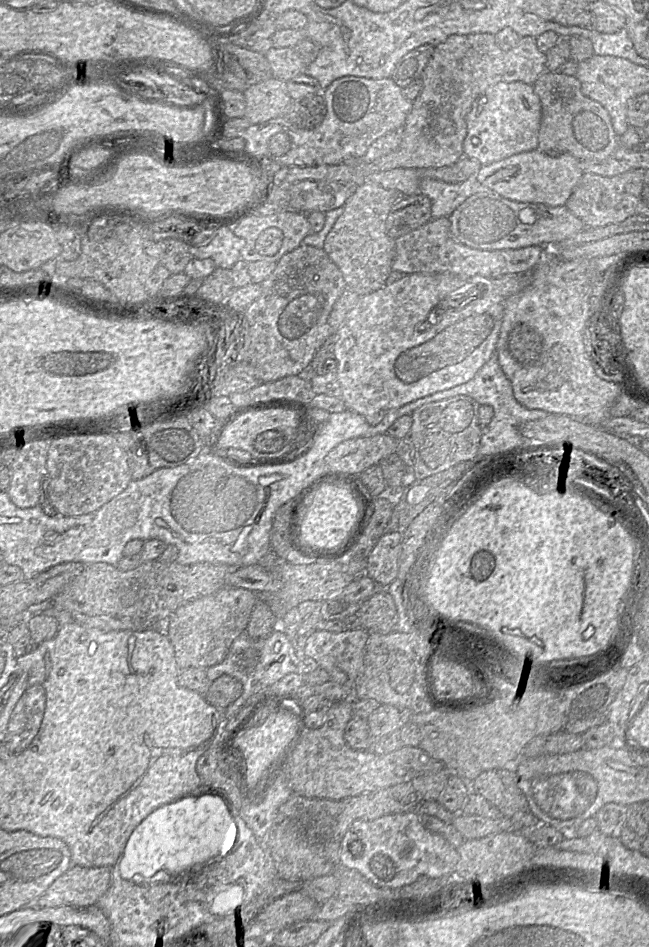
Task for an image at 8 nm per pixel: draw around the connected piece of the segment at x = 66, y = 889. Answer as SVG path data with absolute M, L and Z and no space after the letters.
M72 866L32 906L57 908L94 905L109 888L111 871L112 867Z

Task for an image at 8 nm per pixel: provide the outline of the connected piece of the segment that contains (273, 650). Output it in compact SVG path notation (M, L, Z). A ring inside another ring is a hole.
M279 626L265 638L253 639L244 630L236 637L225 659L214 666L206 668L211 682L223 674L230 675L241 682L241 695L226 709L221 711L226 719L236 715L245 702L256 693L268 689L285 675L290 673L307 674L319 667L317 661L305 654L303 649L295 649L287 633Z

